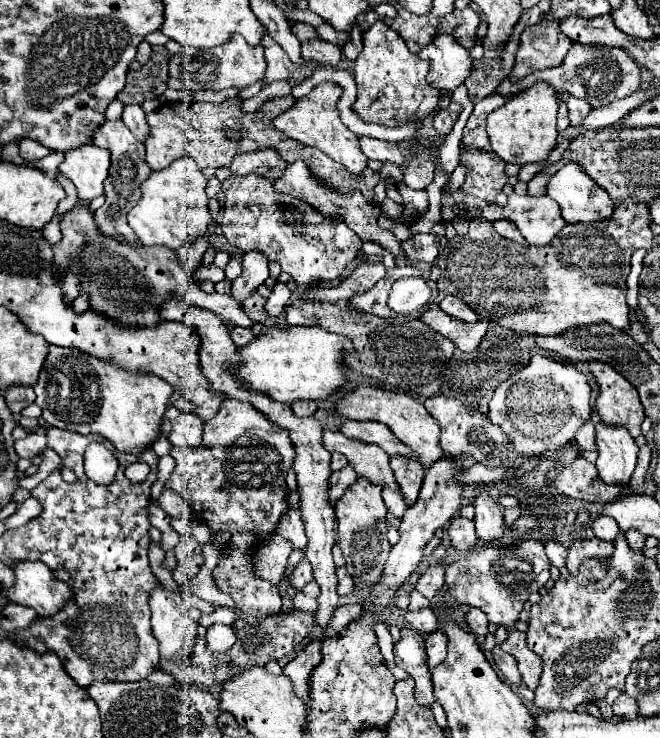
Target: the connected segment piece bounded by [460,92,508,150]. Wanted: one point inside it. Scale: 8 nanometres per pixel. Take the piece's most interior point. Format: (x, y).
(474, 138)

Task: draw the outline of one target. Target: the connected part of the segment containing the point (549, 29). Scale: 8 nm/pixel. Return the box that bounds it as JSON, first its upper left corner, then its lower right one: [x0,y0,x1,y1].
[510,20,572,82]

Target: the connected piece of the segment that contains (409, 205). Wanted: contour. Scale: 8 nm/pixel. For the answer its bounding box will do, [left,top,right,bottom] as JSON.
[396,182,429,220]

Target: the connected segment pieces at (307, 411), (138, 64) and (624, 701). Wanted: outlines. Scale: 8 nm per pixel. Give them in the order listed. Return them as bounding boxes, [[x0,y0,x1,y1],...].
[[290,402,316,416],[130,42,152,70],[612,694,636,720]]

